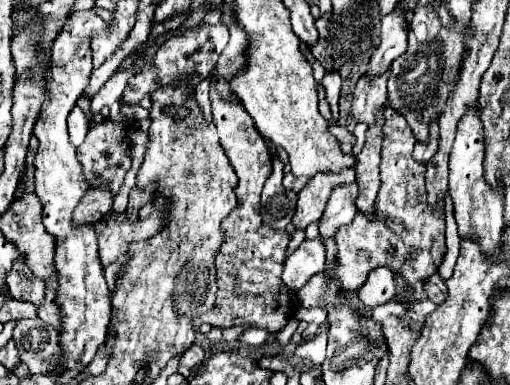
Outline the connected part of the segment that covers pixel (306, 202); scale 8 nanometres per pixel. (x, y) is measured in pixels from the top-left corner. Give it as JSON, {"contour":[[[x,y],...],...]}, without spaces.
{"contour":[[[354,168],[332,172],[332,176],[326,174],[326,172],[314,174],[308,180],[308,184],[298,192],[298,206],[296,206],[296,214],[292,218],[294,228],[304,230],[310,222],[318,222],[322,212],[324,212],[324,206],[330,198],[332,186],[350,184],[354,180],[356,180]]]}

